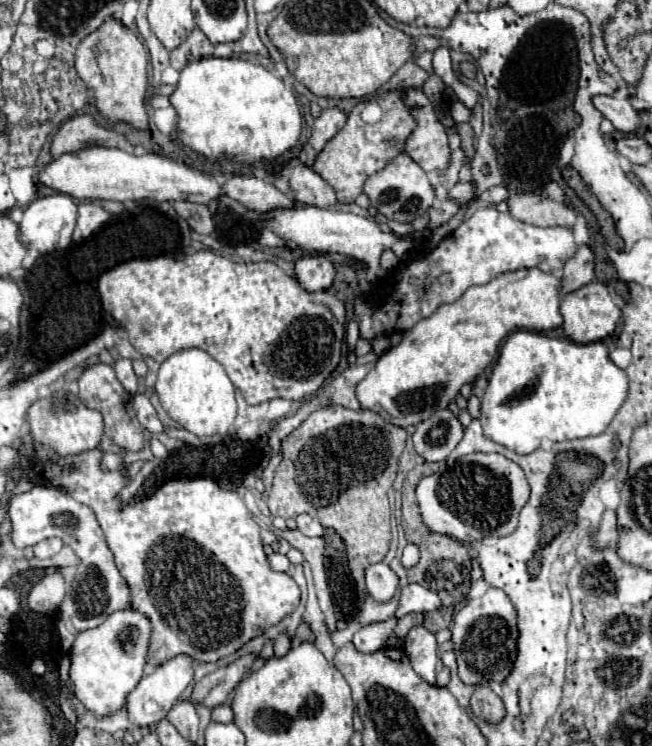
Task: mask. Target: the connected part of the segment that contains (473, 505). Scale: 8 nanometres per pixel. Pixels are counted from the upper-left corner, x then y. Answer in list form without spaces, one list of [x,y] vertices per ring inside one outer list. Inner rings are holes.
[[[471,453],[471,455],[459,457],[455,461],[455,465],[447,467],[443,473],[439,471],[439,473],[423,477],[417,483],[415,495],[417,495],[417,505],[419,505],[419,513],[423,517],[423,523],[427,525],[427,529],[431,533],[449,535],[457,541],[469,543],[469,541],[479,541],[491,533],[495,533],[495,537],[505,537],[505,535],[513,533],[517,527],[519,509],[529,499],[529,485],[527,485],[523,469],[517,463],[513,463],[511,459],[507,459],[505,455]]]

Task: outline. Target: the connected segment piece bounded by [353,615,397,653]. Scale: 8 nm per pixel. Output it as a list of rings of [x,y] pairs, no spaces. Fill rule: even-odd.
[[[391,615],[387,617],[385,621],[381,623],[371,623],[371,625],[365,625],[361,631],[357,631],[353,637],[353,643],[355,647],[361,651],[361,653],[373,653],[375,649],[383,649],[385,643],[389,641],[389,637],[393,637],[393,629],[397,625],[397,617]]]

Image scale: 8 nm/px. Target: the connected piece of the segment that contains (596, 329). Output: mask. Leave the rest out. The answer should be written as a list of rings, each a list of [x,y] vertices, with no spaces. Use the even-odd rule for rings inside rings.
[[[589,283],[569,295],[563,297],[561,301],[561,315],[563,315],[563,331],[569,339],[577,341],[577,343],[593,343],[593,341],[601,341],[607,335],[613,333],[615,325],[621,319],[621,307],[613,303],[607,285],[603,283]]]

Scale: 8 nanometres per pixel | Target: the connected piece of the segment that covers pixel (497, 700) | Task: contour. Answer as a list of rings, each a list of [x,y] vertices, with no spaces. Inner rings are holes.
[[[485,685],[475,687],[473,697],[471,697],[471,709],[477,719],[487,721],[487,723],[499,723],[505,717],[505,705],[501,697],[495,695]]]

